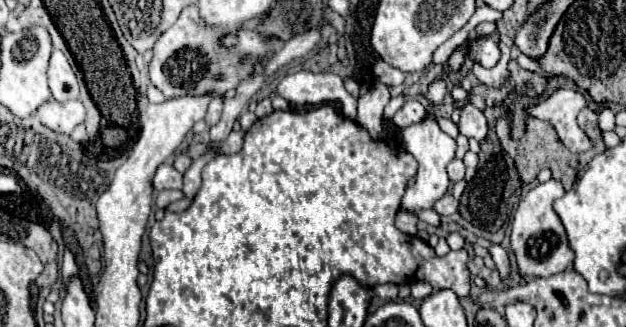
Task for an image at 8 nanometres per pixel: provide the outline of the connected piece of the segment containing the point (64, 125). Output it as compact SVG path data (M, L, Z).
M49 100L37 110L37 116L49 130L71 134L73 128L85 120L85 106L81 104L81 100Z

